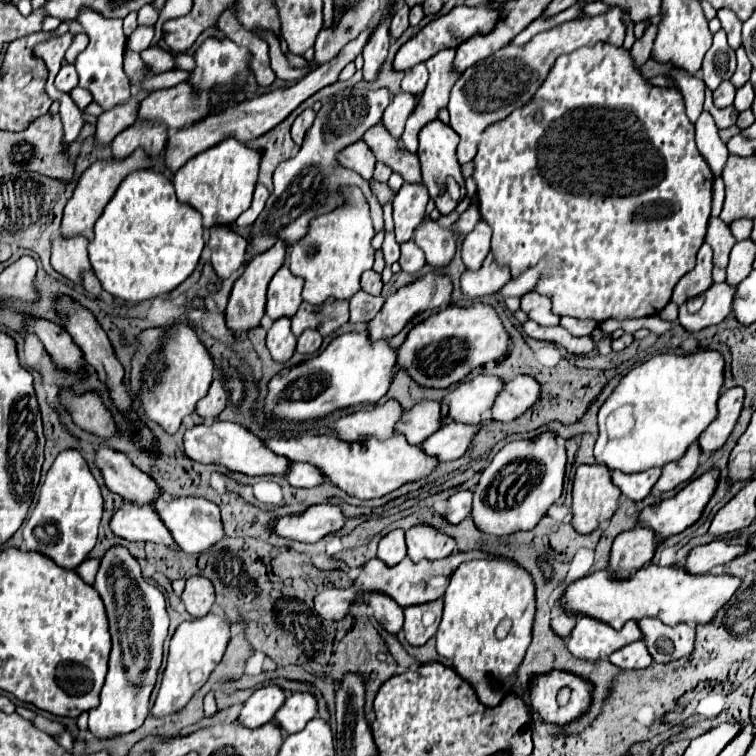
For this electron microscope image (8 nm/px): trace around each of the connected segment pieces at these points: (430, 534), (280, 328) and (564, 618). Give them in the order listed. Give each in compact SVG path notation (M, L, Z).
M418 524L406 532L406 548L412 562L446 558L454 552L454 546L456 542L450 536L424 524Z
M280 318L268 330L268 350L276 362L288 362L296 350L296 336L290 330L290 320Z
M560 614L558 618L552 618L550 628L552 628L552 630L560 636L560 638L566 638L566 636L572 632L574 624L576 624L576 616L570 616L570 614Z

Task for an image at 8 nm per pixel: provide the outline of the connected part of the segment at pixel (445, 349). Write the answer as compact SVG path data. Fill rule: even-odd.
M452 304L410 330L406 342L398 350L398 368L404 368L420 386L448 388L464 380L474 368L502 360L508 352L508 342L510 336L490 304Z

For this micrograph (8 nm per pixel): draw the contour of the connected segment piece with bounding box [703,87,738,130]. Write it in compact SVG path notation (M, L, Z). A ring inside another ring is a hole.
M708 87L705 88L703 109L712 114L714 122L716 122L716 126L718 126L720 130L730 128L730 126L736 122L736 116L738 116L738 112L736 112L734 106L728 106L728 108L724 108L724 110L718 110L718 108L713 105L713 92Z

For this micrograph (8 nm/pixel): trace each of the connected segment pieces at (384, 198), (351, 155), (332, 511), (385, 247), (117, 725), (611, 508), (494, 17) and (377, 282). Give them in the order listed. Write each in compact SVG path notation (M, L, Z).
M374 179L370 180L369 183L373 194L375 194L381 205L392 203L395 194L390 190L386 183L383 184L382 182L375 181Z
M360 140L360 142L350 144L348 148L344 148L344 150L338 154L338 162L340 162L344 168L356 170L364 180L370 180L370 178L372 178L372 172L374 172L376 158L372 156L372 150L368 150L368 146Z
M316 504L310 506L300 516L284 516L274 526L274 530L290 540L298 542L318 542L328 534L342 530L346 518L336 504Z
M386 232L384 244L382 244L382 254L384 254L386 266L392 266L400 258L400 244L396 242L394 232Z
M122 546L106 552L94 588L104 600L110 620L112 652L108 676L100 692L100 706L90 712L90 732L96 738L106 740L140 728L150 712L150 694L162 666L162 644L168 634L168 612L160 588L150 586L142 578L138 562Z
M578 466L572 498L572 528L580 534L590 534L600 526L600 522L614 516L620 490L612 484L606 466Z
M480 4L480 6L456 6L454 10L450 10L446 16L440 16L436 20L432 20L428 26L424 26L412 40L408 40L396 54L394 60L394 68L396 70L410 70L412 66L426 62L428 58L432 58L432 54L438 54L444 48L458 48L462 42L470 40L474 34L490 34L498 22L500 16L500 4Z
M368 270L362 274L362 290L368 294L378 296L382 292L382 278L374 270Z

